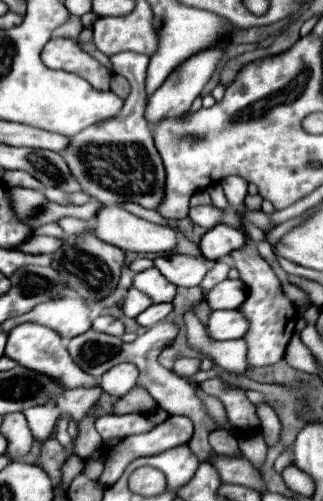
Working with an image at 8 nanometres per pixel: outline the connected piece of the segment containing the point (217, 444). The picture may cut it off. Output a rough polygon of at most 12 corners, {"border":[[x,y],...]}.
{"border":[[213,432],[209,444],[225,456],[239,454],[237,440],[229,432]]}

